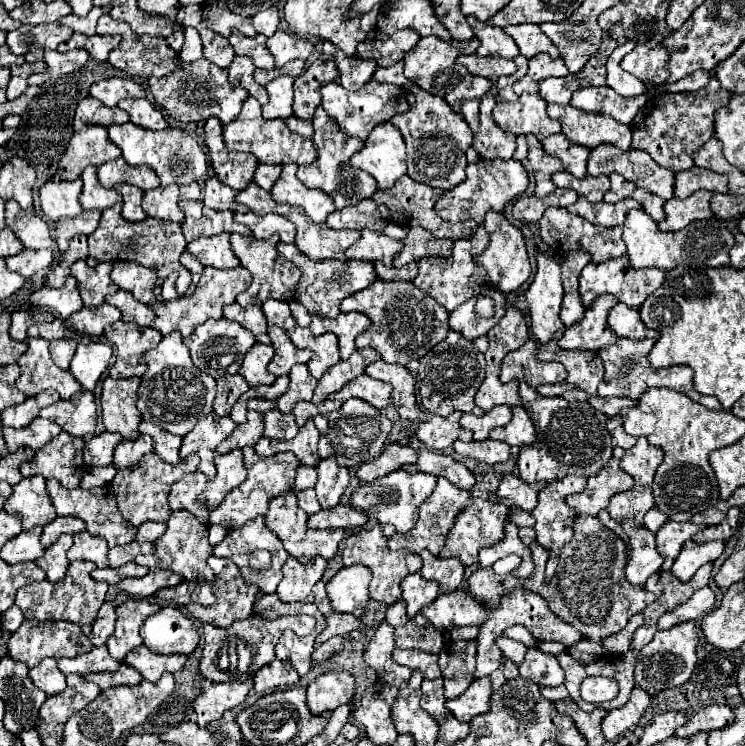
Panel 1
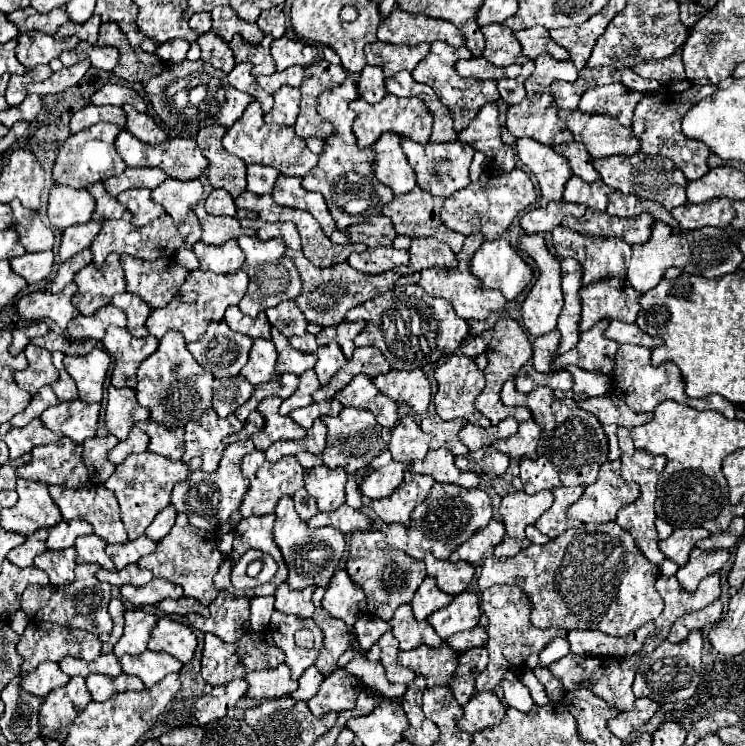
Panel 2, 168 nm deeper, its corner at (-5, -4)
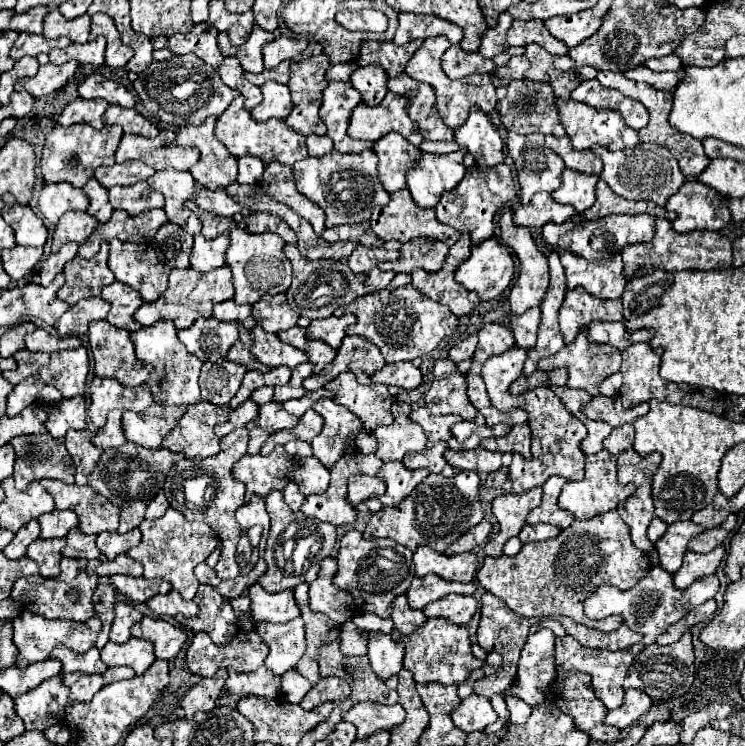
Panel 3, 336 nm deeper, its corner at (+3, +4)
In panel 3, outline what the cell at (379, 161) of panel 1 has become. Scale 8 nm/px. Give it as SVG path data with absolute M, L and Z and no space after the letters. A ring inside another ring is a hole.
M388 133L374 143L378 155L378 179L388 193L406 187L406 173L416 167L420 149L398 133Z

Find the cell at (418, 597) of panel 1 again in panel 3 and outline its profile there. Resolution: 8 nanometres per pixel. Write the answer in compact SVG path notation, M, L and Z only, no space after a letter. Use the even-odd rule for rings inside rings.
M430 573L426 577L414 577L410 589L406 591L410 607L412 609L424 609L428 603L450 595L450 593L460 593L460 595L474 595L478 591L476 583L456 583L456 581L444 581L438 575Z

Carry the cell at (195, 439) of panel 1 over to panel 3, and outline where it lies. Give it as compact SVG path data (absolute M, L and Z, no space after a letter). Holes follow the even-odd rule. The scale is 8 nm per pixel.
M208 401L190 405L162 445L170 451L182 451L188 459L216 455L220 451L220 439L214 433L214 425L226 423L228 411L230 407L212 405Z

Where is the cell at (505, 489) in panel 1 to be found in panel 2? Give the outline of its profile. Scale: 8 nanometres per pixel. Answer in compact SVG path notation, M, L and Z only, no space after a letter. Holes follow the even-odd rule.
M512 491L506 497L502 497L500 515L506 525L506 535L502 543L494 547L494 557L518 555L518 551L522 549L522 541L526 539L524 527L534 525L552 501L552 491L540 491L534 495L526 495L524 491Z

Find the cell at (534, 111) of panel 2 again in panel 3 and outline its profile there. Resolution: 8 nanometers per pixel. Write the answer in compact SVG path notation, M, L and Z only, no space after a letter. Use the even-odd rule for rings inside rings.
M520 79L508 85L508 95L498 101L498 113L502 119L502 125L506 131L516 131L516 133L544 133L544 135L556 135L562 137L566 135L560 117L558 117L558 107L556 107L556 97L552 93L550 83L546 81L530 81L530 79Z

